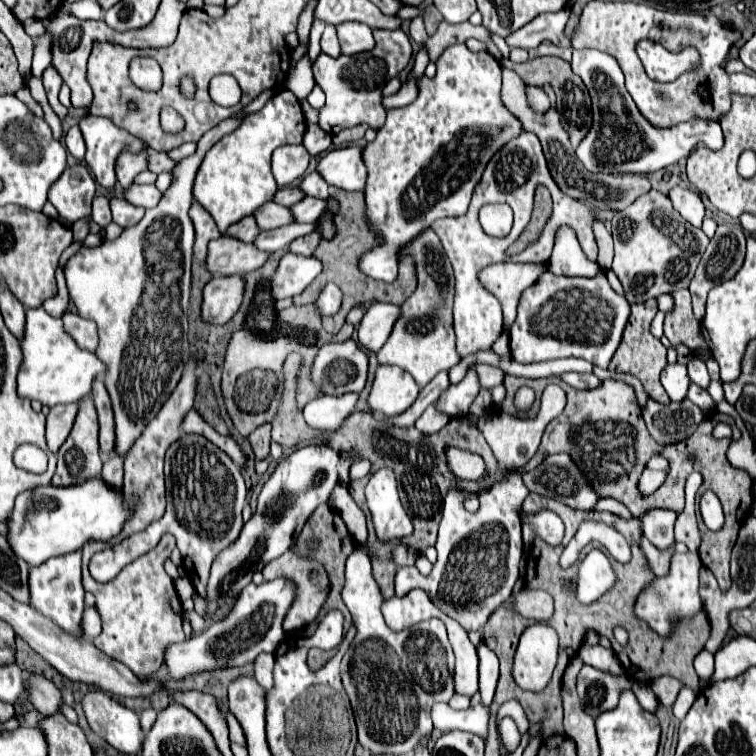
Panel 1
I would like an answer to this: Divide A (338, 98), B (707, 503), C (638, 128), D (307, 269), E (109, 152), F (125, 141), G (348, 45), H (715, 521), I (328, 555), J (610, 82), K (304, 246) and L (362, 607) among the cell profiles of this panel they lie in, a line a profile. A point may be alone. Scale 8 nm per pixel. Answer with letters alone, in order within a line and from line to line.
A
B H
C J
D
E F
G
I
K
L

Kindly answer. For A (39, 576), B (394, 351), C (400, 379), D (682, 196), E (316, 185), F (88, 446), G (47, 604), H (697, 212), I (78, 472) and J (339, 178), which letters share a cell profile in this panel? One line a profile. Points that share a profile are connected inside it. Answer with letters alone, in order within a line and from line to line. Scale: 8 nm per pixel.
A G
B
C
D H
E
F I
J

